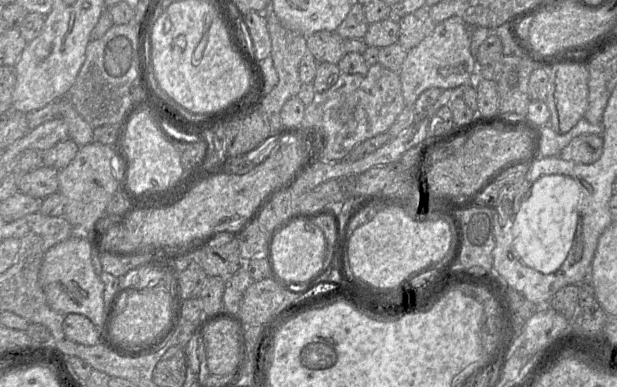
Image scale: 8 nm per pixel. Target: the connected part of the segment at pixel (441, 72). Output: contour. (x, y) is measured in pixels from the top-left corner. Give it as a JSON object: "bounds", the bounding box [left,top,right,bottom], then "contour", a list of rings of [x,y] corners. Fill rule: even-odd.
{"bounds":[399,16,478,107],"contour":[[[458,16],[436,23],[433,32],[407,51],[399,73],[406,107],[413,107],[426,90],[454,89],[471,84],[478,76],[478,65],[471,49],[471,28]]]}

